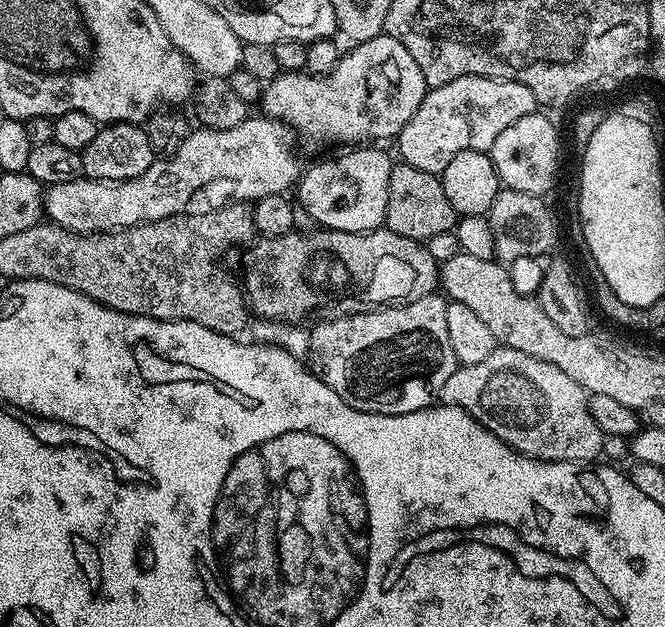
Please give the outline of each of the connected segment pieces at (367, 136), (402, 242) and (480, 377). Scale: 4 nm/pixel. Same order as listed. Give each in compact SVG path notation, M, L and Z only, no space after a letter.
M387 34L356 44L353 49L353 52L345 51L326 76L313 76L304 70L281 71L280 75L267 81L262 97L263 115L281 120L297 137L305 136L312 144L320 144L323 140L337 140L340 144L348 144L344 146L356 146L361 142L391 141L399 136L406 122L414 118L418 106L422 106L422 98L429 90L427 82L422 78L422 70L418 70L418 62L410 58L410 50L406 50L402 42Z
M386 226L372 232L315 231L293 230L281 236L260 238L247 249L248 265L244 268L242 287L247 303L257 317L273 322L289 320L286 321L289 325L296 326L304 322L300 320L331 313L331 308L342 303L344 296L348 300L357 300L360 306L395 306L431 296L437 291L440 268L419 240L402 238L402 234L394 234Z
M497 346L490 358L483 362L462 364L456 367L454 374L446 378L439 399L445 404L456 404L466 410L486 430L490 430L502 442L506 442L521 456L532 456L535 460L553 460L554 462L578 462L587 464L595 461L604 448L606 437L594 420L594 414L588 409L589 393L570 374L562 374L558 366L542 362L522 350Z

